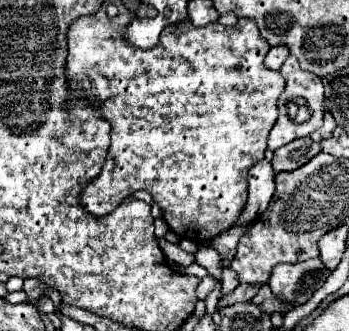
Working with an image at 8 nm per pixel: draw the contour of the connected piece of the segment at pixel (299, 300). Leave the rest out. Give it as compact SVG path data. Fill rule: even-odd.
M314 257L290 265L276 265L272 269L268 285L280 301L298 307L306 303L314 295L314 291L324 285L328 275L330 269L320 261L320 257Z

